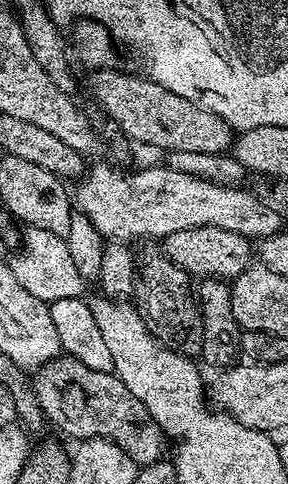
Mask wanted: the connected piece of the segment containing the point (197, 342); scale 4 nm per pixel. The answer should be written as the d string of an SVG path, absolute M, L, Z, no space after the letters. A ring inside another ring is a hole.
M149 243L135 257L137 278L133 288L136 308L148 327L149 333L171 351L193 359L201 352L203 319L201 304L197 301L194 282L190 274L180 269L170 257L166 257L156 244ZM149 245L149 246L148 246ZM190 281L190 282L189 282Z

